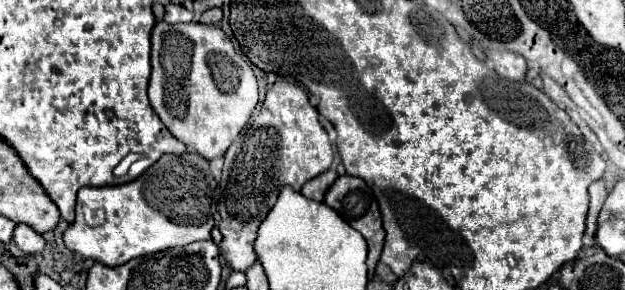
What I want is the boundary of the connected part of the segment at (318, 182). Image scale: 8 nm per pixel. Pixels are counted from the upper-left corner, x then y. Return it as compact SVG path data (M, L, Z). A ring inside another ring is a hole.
M329 168L327 172L323 172L323 174L315 176L315 178L313 178L313 180L309 180L307 184L303 184L301 194L303 194L303 196L307 196L307 198L311 198L311 200L321 202L321 200L325 198L327 188L335 182L335 178L337 178L337 172L335 172L333 168Z

